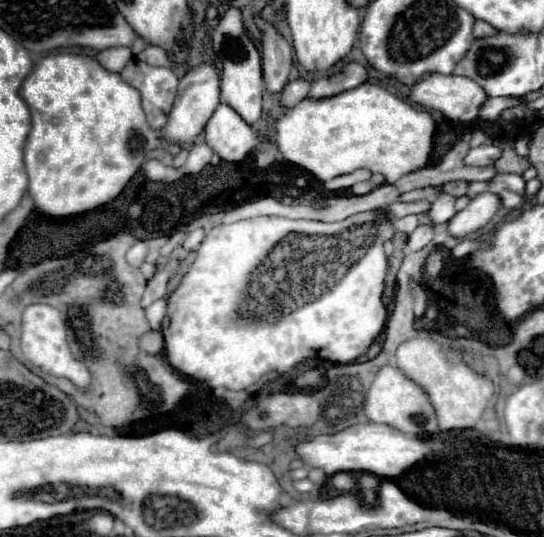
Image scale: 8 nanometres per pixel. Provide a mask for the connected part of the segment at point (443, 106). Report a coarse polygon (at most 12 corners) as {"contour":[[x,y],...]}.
{"contour":[[428,75],[412,101],[452,121],[478,117],[488,93],[468,77]]}

